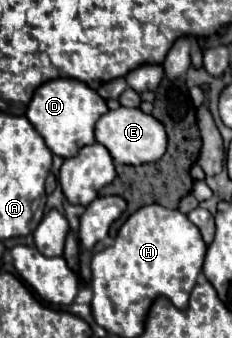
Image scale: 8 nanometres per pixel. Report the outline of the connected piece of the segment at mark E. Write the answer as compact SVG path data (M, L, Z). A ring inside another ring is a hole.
M119 106L117 110L109 110L103 114L95 124L95 138L103 144L115 162L121 164L145 164L159 160L167 150L167 132L165 126L151 114L141 112L141 108L125 108Z

